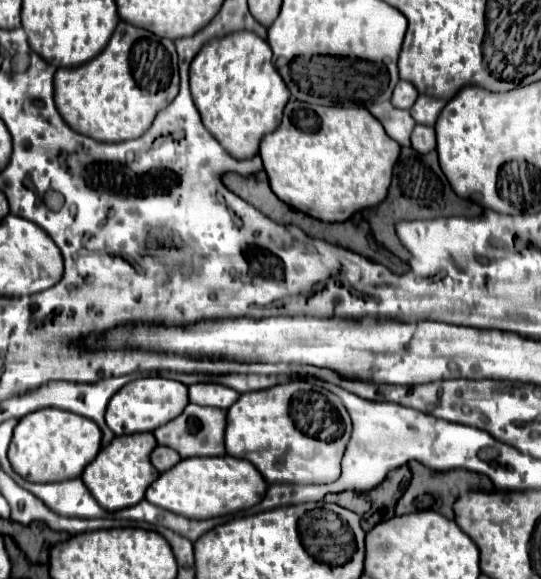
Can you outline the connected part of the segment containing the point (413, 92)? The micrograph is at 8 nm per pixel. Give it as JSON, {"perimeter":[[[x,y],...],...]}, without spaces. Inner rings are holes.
{"perimeter":[[[400,80],[396,90],[394,90],[394,94],[392,94],[392,104],[394,104],[394,108],[410,110],[414,106],[416,98],[418,98],[418,90],[410,82]]]}

